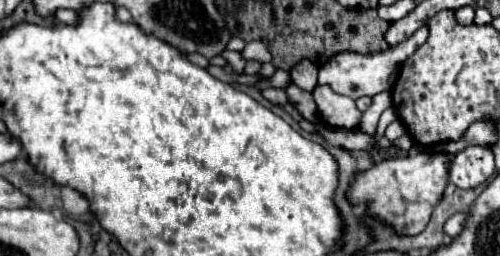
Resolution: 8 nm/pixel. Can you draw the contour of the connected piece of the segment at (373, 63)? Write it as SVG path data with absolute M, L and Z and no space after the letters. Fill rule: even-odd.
M422 25L412 37L408 37L404 43L386 49L378 55L358 55L358 53L338 53L336 57L332 57L330 61L326 61L320 67L320 85L328 85L332 91L340 93L340 95L348 95L352 99L358 99L362 95L374 97L380 91L390 89L390 85L386 83L386 79L390 79L390 73L394 69L396 63L404 63L420 45L424 45L428 39L428 25Z

